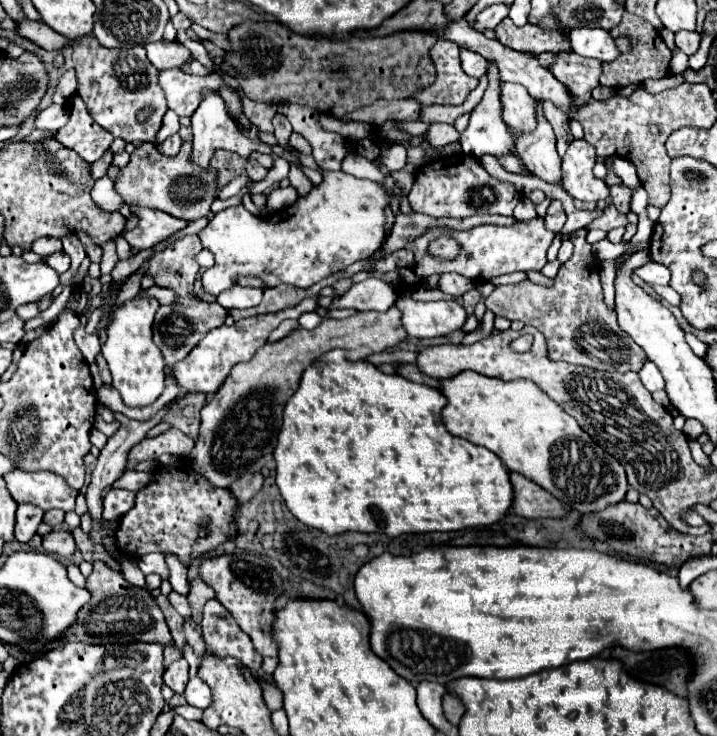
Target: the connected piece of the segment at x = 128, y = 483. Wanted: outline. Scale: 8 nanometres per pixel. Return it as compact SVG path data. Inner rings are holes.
M126 470L120 480L114 482L114 488L124 488L130 492L142 490L150 480L150 472L136 472L136 470Z

